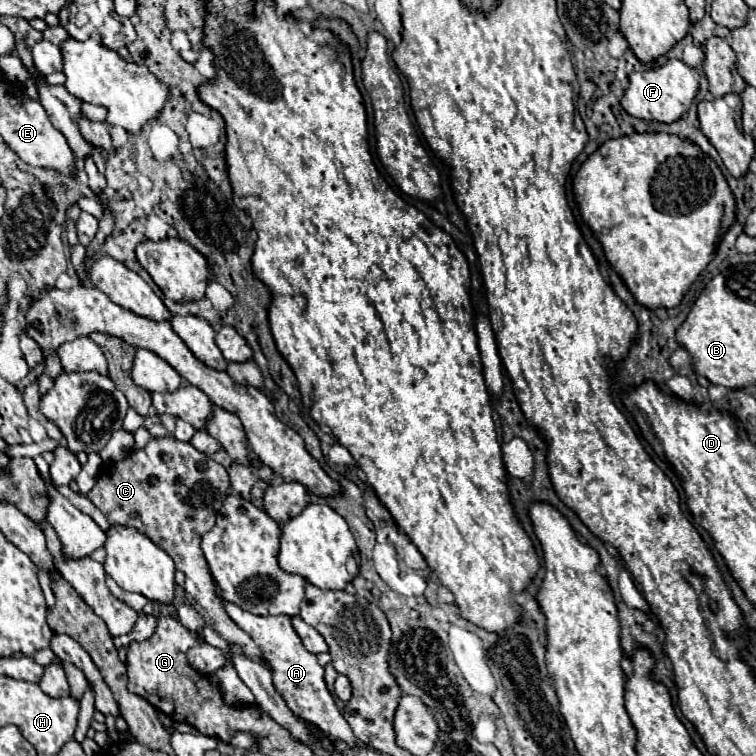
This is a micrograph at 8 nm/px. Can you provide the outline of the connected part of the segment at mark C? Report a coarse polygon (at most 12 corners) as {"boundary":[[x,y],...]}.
{"boundary":[[172,436],[102,466],[88,498],[186,576],[190,606],[268,668],[230,620],[200,538],[230,482]]}

